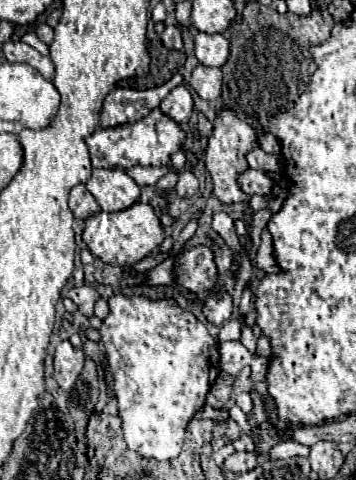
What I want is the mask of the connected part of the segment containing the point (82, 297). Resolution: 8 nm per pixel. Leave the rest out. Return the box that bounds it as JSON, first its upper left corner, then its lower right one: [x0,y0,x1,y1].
[65,285,99,317]

